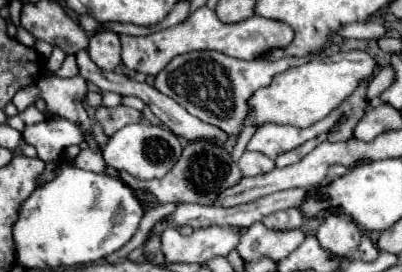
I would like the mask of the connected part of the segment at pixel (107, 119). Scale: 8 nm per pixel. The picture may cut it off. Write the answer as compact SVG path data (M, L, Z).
M117 105L117 107L97 107L95 109L95 121L101 125L103 133L107 137L111 137L121 127L125 127L129 123L143 121L143 115L141 115L141 111L131 109L131 107L125 107L125 105Z

